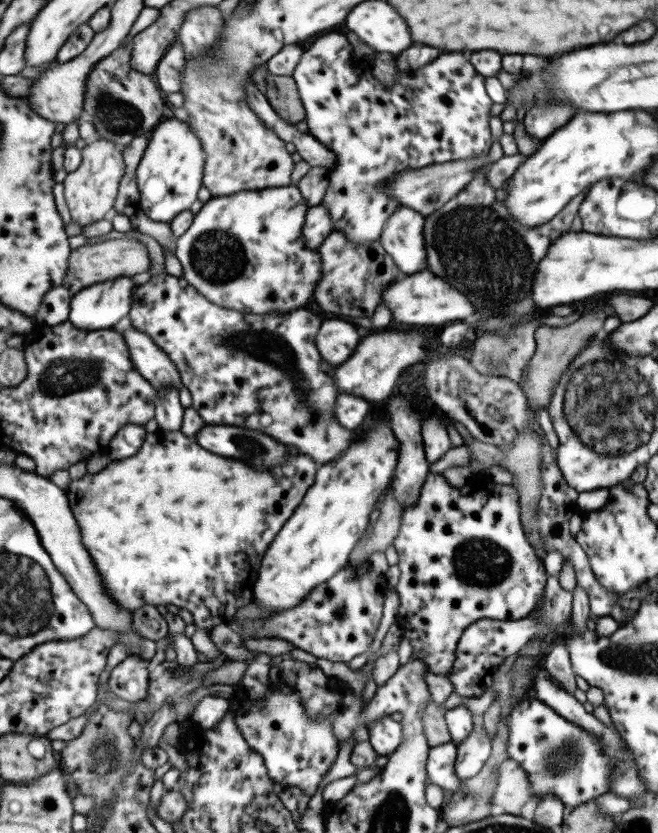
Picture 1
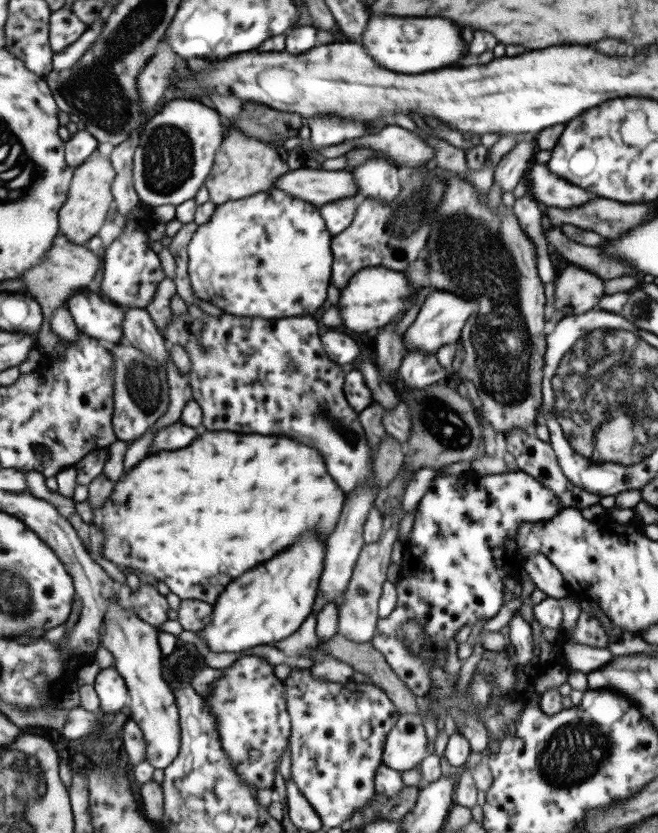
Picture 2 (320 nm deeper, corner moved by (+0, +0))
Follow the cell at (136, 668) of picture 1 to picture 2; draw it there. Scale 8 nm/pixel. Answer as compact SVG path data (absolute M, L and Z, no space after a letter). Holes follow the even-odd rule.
M111 664L95 678L94 688L103 712L127 711L130 708L130 690L121 672Z

